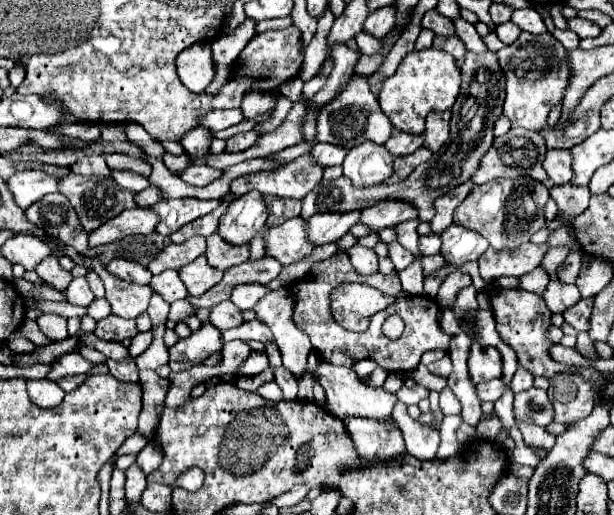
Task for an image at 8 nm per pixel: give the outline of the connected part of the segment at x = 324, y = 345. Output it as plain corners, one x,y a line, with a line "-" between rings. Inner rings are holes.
336,252
332,258
318,262
310,272
312,272
310,280
302,280
290,288
290,292
294,294
294,300
296,300
294,322
300,330
304,330
310,336
314,350
318,352
318,356
324,362
330,362
336,366
354,366
362,358
374,358
374,362
378,362
378,366
382,366
390,372
406,372
406,370
414,370
420,364
420,356
424,352
428,352
428,350
444,350
446,352
448,350
448,344
450,344
448,334
444,334
444,330
440,328
440,306
428,296
402,294
402,286
400,286
396,272
394,274
376,272
376,274
366,276
366,284
372,284
378,290
386,292
387,295
394,296
395,302
386,310
375,314
371,320
370,328
360,334
344,330
340,324
334,322
334,318
330,314
332,288
336,288
338,284
346,284
346,282
364,282
364,276
352,268
348,254
-
388,314
402,316
402,320
406,324
406,330
398,340
390,340
382,334
382,324

